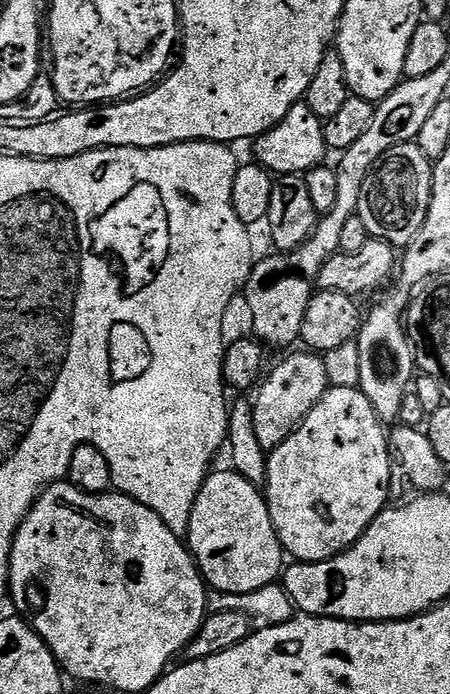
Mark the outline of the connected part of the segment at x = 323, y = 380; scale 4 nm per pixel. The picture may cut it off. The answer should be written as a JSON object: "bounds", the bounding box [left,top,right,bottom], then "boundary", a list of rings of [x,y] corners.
{"bounds":[252,350,330,450],"boundary":[[[311,350],[299,351],[286,357],[272,373],[269,371],[255,393],[252,406],[254,434],[258,434],[258,442],[262,442],[266,450],[278,447],[307,418],[310,410],[314,410],[330,387],[328,368],[320,361],[323,359]]]}

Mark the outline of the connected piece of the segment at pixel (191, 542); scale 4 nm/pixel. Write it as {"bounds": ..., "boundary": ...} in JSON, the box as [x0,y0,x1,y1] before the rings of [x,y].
{"bounds":[186,470,286,596],"boundary":[[[231,470],[213,471],[205,478],[202,490],[196,494],[194,510],[190,514],[186,543],[200,567],[200,573],[204,575],[204,583],[209,589],[223,592],[226,596],[245,596],[262,590],[262,586],[275,584],[281,579],[286,567],[286,553],[274,530],[265,493],[257,485]]]}

